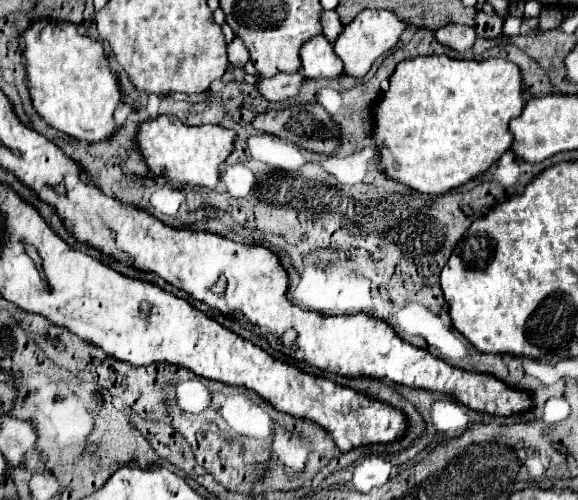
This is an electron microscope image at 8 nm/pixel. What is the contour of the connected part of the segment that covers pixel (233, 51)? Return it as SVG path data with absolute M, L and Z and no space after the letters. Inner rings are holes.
M234 38L230 44L228 44L228 62L232 66L244 66L248 62L248 50L244 46L244 42L240 38Z

